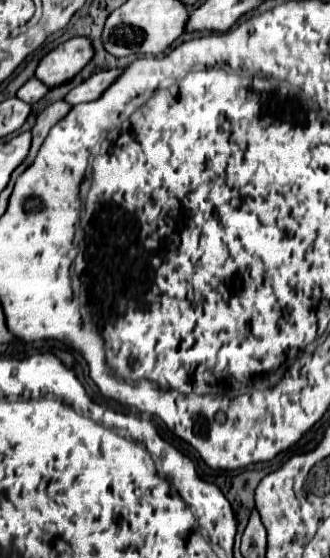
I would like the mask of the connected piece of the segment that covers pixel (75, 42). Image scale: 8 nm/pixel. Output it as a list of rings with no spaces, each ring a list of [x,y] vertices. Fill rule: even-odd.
[[[74,37],[50,51],[38,65],[36,77],[48,87],[58,87],[80,73],[94,57],[94,47],[88,37]]]

